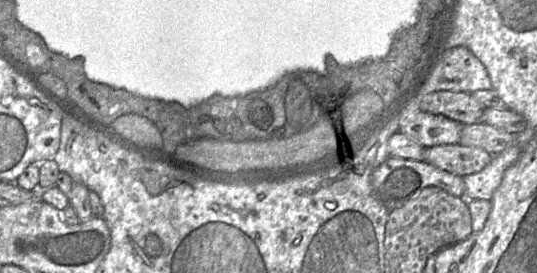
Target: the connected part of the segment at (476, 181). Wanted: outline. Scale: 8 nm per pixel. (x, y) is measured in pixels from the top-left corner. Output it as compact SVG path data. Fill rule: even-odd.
M511 146L493 155L490 163L480 172L461 176L465 183L465 196L468 200L491 200L493 193L500 186L503 174L520 156L520 147Z

